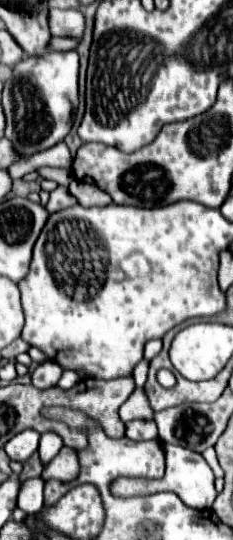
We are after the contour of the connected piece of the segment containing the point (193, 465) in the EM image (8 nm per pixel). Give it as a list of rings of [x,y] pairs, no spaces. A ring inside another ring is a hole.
[[[164,443],[164,451],[166,451],[166,475],[162,479],[148,479],[148,481],[142,479],[140,489],[144,491],[140,491],[140,495],[172,491],[172,493],[178,493],[178,497],[192,509],[200,509],[200,511],[210,509],[216,499],[216,489],[214,489],[214,473],[204,461],[204,457],[196,451],[190,451],[178,445],[168,445],[168,443]]]

